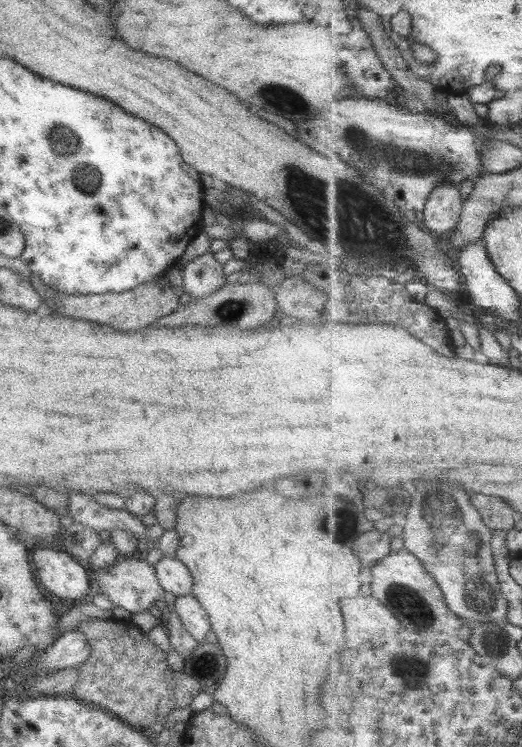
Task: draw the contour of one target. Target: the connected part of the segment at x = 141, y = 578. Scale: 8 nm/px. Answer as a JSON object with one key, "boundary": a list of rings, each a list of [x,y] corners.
{"boundary":[[[142,554],[129,558],[121,557],[115,566],[101,570],[98,574],[98,586],[100,586],[100,592],[106,594],[115,606],[120,606],[131,613],[148,611],[148,608],[154,606],[156,600],[164,600],[165,597],[165,590],[159,583],[155,566],[150,566]]]}

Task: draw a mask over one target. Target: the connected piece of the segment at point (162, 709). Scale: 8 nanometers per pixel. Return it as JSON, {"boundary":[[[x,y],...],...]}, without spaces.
{"boundary":[[[88,617],[75,629],[79,631],[92,646],[92,653],[88,658],[79,664],[80,675],[74,686],[73,693],[78,699],[92,703],[94,706],[104,708],[110,713],[116,714],[131,726],[137,728],[151,726],[155,722],[164,722],[164,718],[174,708],[190,706],[194,697],[202,692],[200,682],[194,682],[189,674],[182,671],[174,671],[168,665],[167,654],[154,645],[147,634],[138,629],[130,620],[101,619]]]}

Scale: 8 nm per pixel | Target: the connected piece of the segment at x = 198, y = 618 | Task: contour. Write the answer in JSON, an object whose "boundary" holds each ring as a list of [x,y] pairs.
{"boundary":[[[193,594],[178,596],[174,603],[184,629],[198,643],[206,640],[211,631],[211,625],[206,609],[202,607],[198,599]]]}

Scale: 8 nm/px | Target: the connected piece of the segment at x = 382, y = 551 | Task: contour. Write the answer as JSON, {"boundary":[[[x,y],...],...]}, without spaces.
{"boundary":[[[380,530],[368,532],[360,537],[355,542],[354,548],[363,566],[368,570],[373,569],[380,563],[380,560],[391,556],[394,553],[392,551],[393,538]]]}

